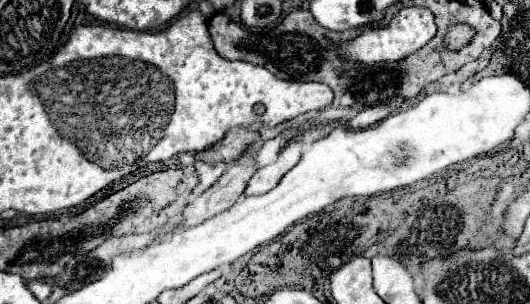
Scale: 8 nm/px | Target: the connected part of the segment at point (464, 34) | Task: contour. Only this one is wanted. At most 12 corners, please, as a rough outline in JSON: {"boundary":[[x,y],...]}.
{"boundary":[[451,24],[445,50],[457,52],[475,36],[469,24]]}

